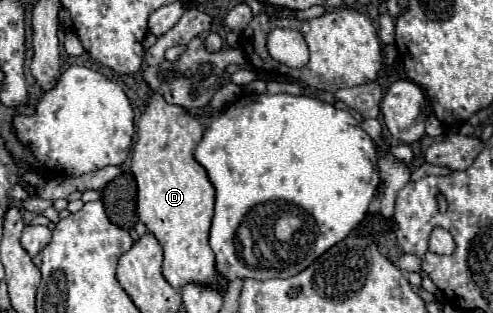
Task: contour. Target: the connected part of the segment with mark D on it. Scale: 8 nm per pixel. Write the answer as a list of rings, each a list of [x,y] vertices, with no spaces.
[[[153,95],[149,99],[147,109],[137,123],[137,141],[131,157],[133,159],[131,171],[137,181],[137,215],[147,225],[147,229],[157,237],[157,241],[165,251],[162,274],[171,287],[181,289],[187,283],[195,283],[195,285],[205,285],[205,287],[223,291],[227,283],[217,273],[215,253],[209,247],[209,227],[211,227],[213,205],[215,205],[215,189],[203,165],[197,163],[193,157],[193,149],[199,145],[201,137],[203,137],[201,123],[195,117],[191,117],[185,109],[167,103],[161,95]]]

